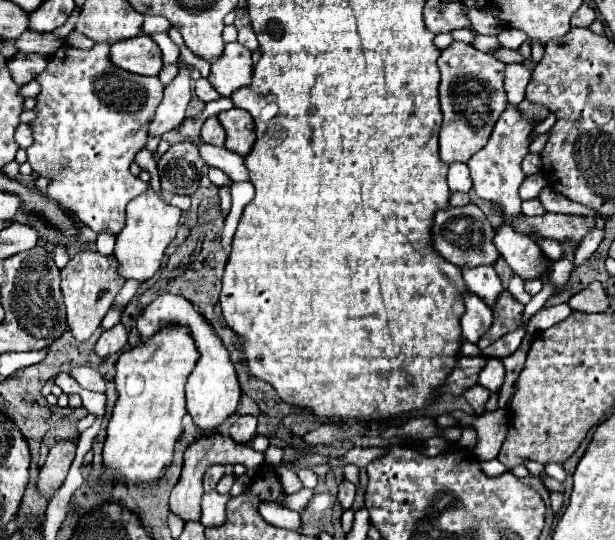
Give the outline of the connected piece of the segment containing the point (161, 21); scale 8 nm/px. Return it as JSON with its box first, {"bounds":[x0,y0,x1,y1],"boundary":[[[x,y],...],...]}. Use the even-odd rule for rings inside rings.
{"bounds":[142,17,172,35],"boundary":[[[144,17],[142,29],[146,35],[154,35],[154,33],[162,33],[162,31],[172,29],[172,25],[164,17]]]}

